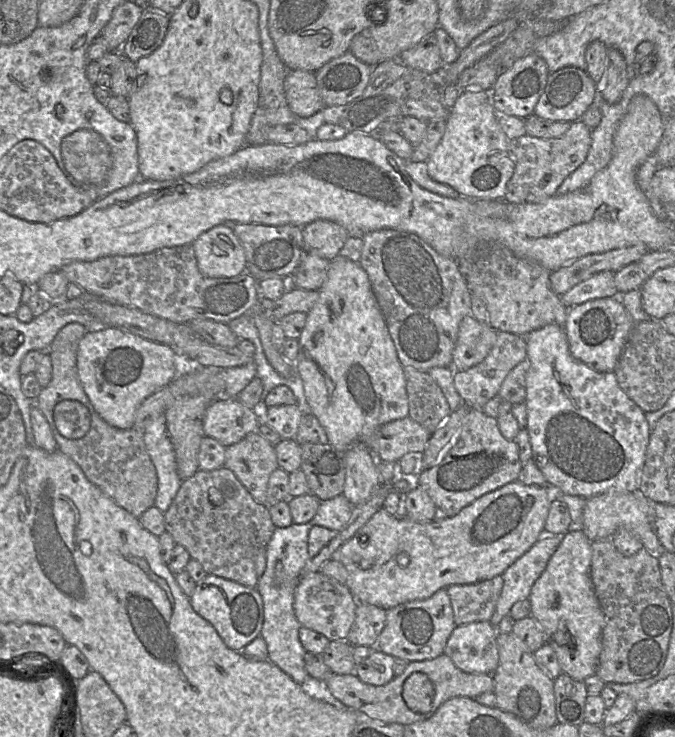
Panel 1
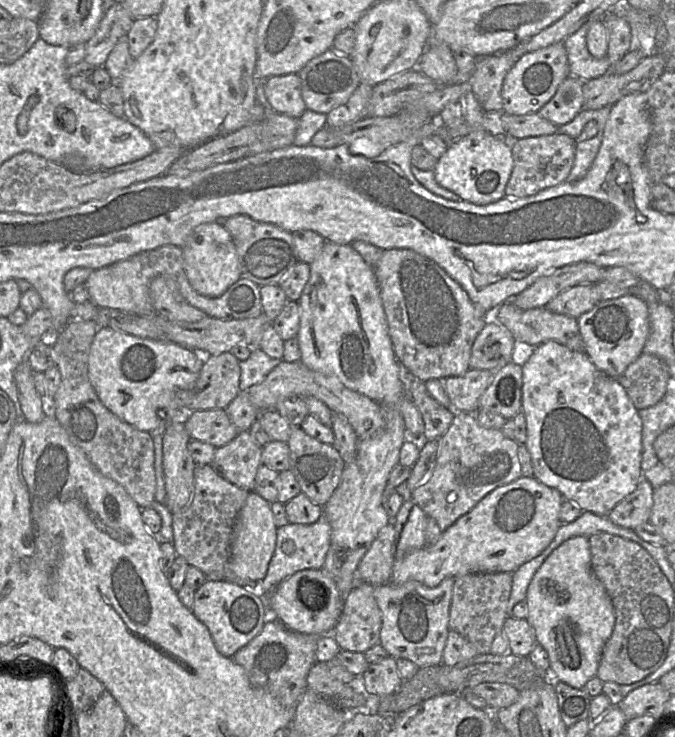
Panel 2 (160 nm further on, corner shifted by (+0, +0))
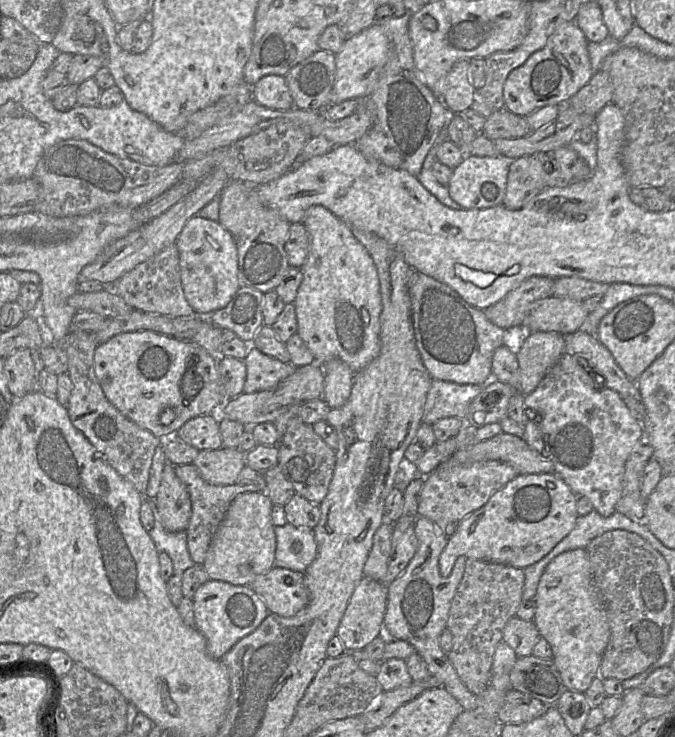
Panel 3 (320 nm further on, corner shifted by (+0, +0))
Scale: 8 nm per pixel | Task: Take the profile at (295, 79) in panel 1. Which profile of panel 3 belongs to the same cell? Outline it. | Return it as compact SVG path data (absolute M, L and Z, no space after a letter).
M265 75L252 86L253 100L277 110L287 110L294 106L284 76Z

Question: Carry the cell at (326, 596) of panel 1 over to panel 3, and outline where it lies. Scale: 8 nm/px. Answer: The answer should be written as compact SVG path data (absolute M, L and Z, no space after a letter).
M273 566L249 585L266 604L269 613L292 617L309 601L303 573Z

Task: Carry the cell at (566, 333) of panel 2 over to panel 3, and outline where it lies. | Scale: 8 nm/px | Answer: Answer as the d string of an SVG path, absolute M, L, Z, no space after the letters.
M577 330L564 335L564 339L565 351L584 359L587 367L604 378L606 387L617 392L632 416L642 423L646 407L636 382L627 377L596 335Z

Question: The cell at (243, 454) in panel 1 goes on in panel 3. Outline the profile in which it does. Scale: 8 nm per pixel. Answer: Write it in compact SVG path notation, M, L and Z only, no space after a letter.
M239 448L201 450L192 464L207 483L232 485L236 484L240 471L246 466L245 454Z

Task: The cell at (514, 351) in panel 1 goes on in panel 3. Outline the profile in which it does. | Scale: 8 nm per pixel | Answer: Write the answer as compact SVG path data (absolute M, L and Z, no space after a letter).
M431 379L422 422L432 425L447 417L464 420L470 403L483 387L484 385L479 384Z

